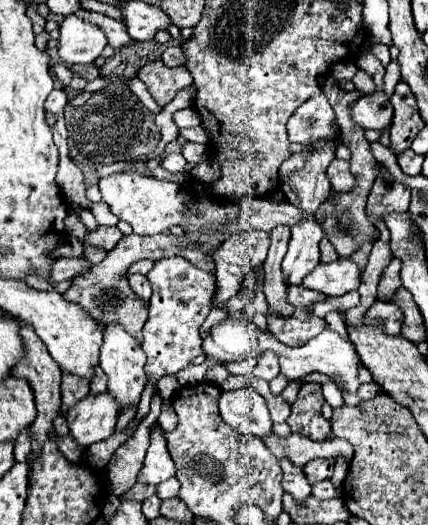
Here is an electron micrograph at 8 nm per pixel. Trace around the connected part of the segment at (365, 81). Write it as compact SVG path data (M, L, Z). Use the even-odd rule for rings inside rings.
M358 70L358 72L354 74L352 82L354 82L354 86L356 86L356 88L358 88L360 92L364 92L364 94L372 94L372 88L374 88L374 82L372 82L370 74L366 74L364 70Z

